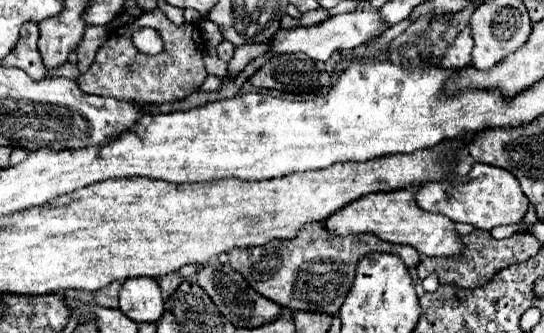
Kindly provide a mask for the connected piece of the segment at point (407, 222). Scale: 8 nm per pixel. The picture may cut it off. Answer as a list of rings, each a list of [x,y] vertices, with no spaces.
[[[392,190],[392,192],[376,192],[366,194],[348,206],[336,210],[328,216],[322,226],[336,236],[350,236],[350,234],[376,234],[384,242],[392,244],[408,244],[418,254],[424,256],[452,256],[462,250],[462,242],[458,232],[454,230],[454,222],[440,214],[424,212],[416,206],[412,190]]]

